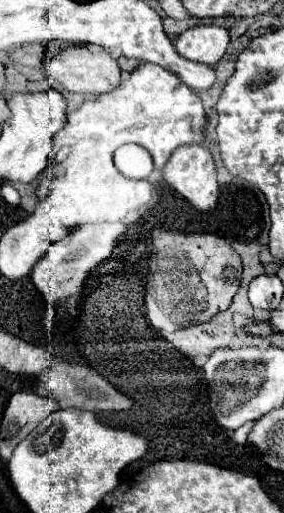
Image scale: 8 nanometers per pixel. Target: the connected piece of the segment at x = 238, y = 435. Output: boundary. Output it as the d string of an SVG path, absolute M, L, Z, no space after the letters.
M255 421L247 422L242 427L234 431L230 436L232 437L232 441L234 441L234 443L236 444L244 445L247 440L248 434L252 430L254 424Z

